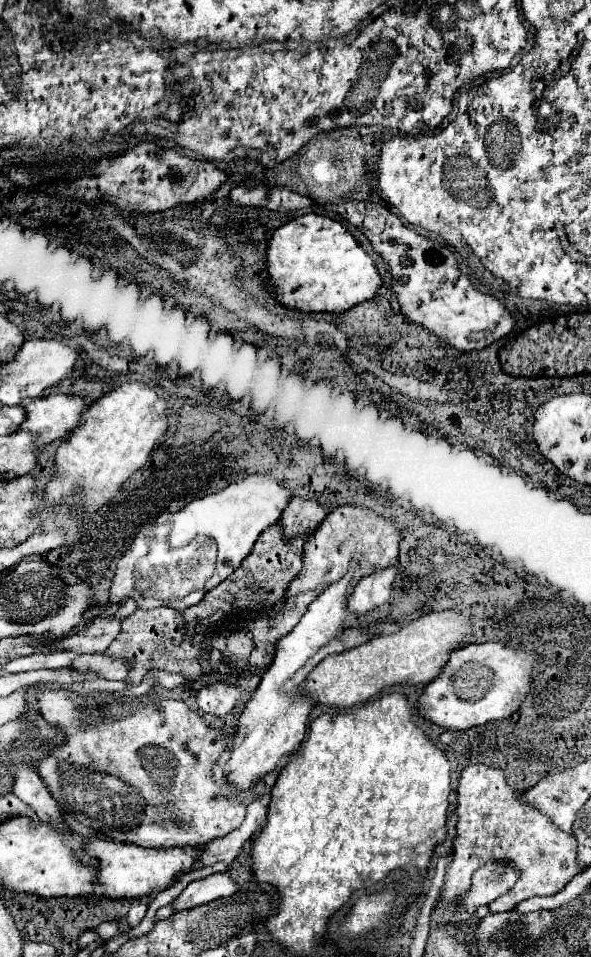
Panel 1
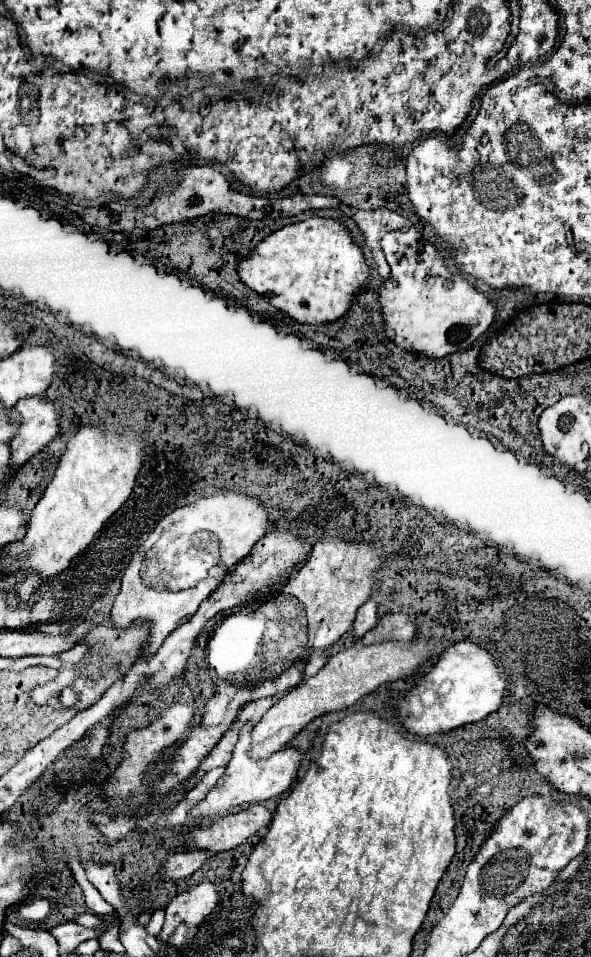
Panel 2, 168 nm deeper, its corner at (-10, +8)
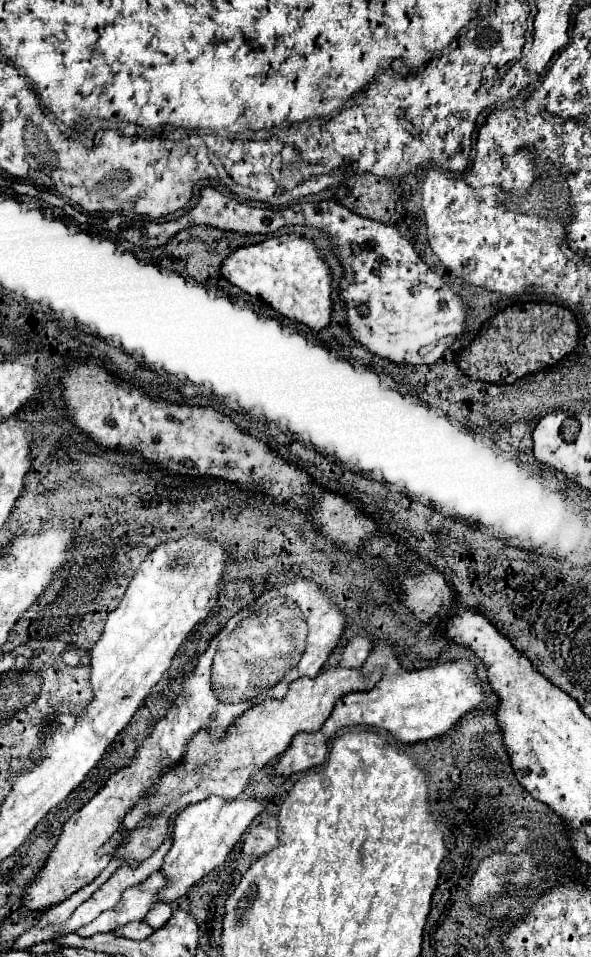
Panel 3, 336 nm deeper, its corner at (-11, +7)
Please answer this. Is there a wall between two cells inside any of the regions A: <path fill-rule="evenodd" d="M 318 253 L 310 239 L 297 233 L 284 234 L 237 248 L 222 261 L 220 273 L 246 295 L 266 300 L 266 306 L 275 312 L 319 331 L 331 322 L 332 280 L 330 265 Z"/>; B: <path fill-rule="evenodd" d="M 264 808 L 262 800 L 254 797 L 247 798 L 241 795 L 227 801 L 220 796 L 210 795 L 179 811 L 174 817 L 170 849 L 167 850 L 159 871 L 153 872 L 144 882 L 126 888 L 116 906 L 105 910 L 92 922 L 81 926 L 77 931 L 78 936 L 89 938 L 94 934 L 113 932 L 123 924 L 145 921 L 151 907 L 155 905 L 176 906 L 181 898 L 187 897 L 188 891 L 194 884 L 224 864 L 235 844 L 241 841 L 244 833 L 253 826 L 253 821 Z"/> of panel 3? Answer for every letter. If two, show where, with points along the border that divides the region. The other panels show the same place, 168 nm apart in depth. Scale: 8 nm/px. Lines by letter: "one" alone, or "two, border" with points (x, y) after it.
A: one
B: two, border (158, 871), (166, 878), (166, 883), (156, 894), (152, 902), (153, 905)

